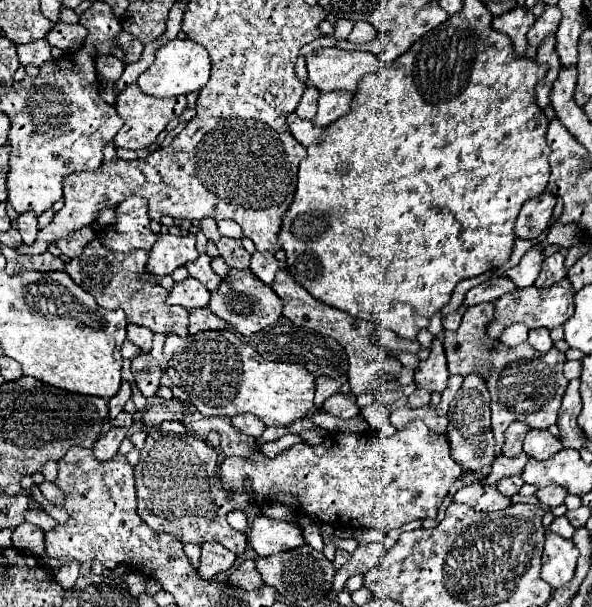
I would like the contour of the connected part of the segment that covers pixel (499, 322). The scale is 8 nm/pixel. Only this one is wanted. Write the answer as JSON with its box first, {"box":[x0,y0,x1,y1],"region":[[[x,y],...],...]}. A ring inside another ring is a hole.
{"box":[487,279,575,341],"region":[[[561,279],[557,285],[553,285],[549,289],[537,289],[531,285],[527,289],[505,293],[503,297],[499,297],[495,301],[495,319],[493,319],[491,327],[487,329],[487,335],[491,335],[491,339],[499,341],[505,327],[509,327],[513,323],[525,323],[529,329],[535,329],[535,327],[555,329],[555,327],[563,325],[573,315],[573,311],[575,311],[575,303],[573,303],[573,287],[571,287],[569,279]]]}

